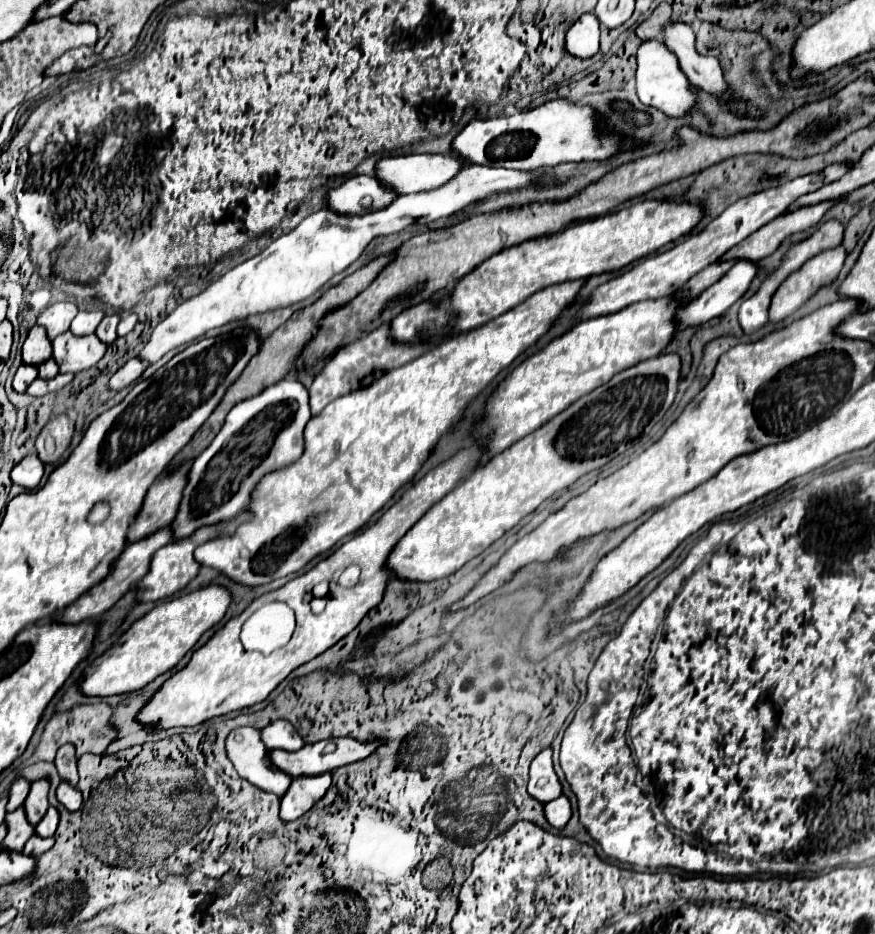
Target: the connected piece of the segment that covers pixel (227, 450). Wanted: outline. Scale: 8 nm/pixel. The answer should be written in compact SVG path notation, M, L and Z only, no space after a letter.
M281 380L265 392L235 404L215 440L193 460L189 482L175 516L177 538L189 536L201 524L233 518L247 510L253 500L253 486L269 472L287 468L301 458L305 440L303 430L311 418L307 388L297 380Z

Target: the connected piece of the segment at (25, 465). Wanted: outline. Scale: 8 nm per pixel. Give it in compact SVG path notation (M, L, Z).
M37 454L25 456L13 470L11 480L13 484L19 484L27 490L35 490L43 478L43 462L37 458Z

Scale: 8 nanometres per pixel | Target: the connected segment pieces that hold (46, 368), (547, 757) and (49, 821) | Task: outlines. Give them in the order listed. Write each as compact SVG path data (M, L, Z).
M53 358L45 360L43 364L39 364L39 378L43 380L49 380L49 378L55 378L57 376L57 364Z
M545 748L543 752L539 752L531 762L529 794L543 804L561 796L561 782L553 770L551 748Z
M51 806L49 810L47 810L47 814L43 816L43 820L35 826L35 832L39 834L39 836L53 836L55 834L55 830L57 830L57 824L59 824L59 812Z

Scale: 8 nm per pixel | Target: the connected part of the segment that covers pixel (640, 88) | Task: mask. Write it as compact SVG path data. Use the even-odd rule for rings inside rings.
M657 38L645 40L637 52L637 64L637 94L645 106L659 108L667 116L683 116L693 108L695 94L689 90L689 80L681 72L673 52L669 52L663 42L659 42Z

